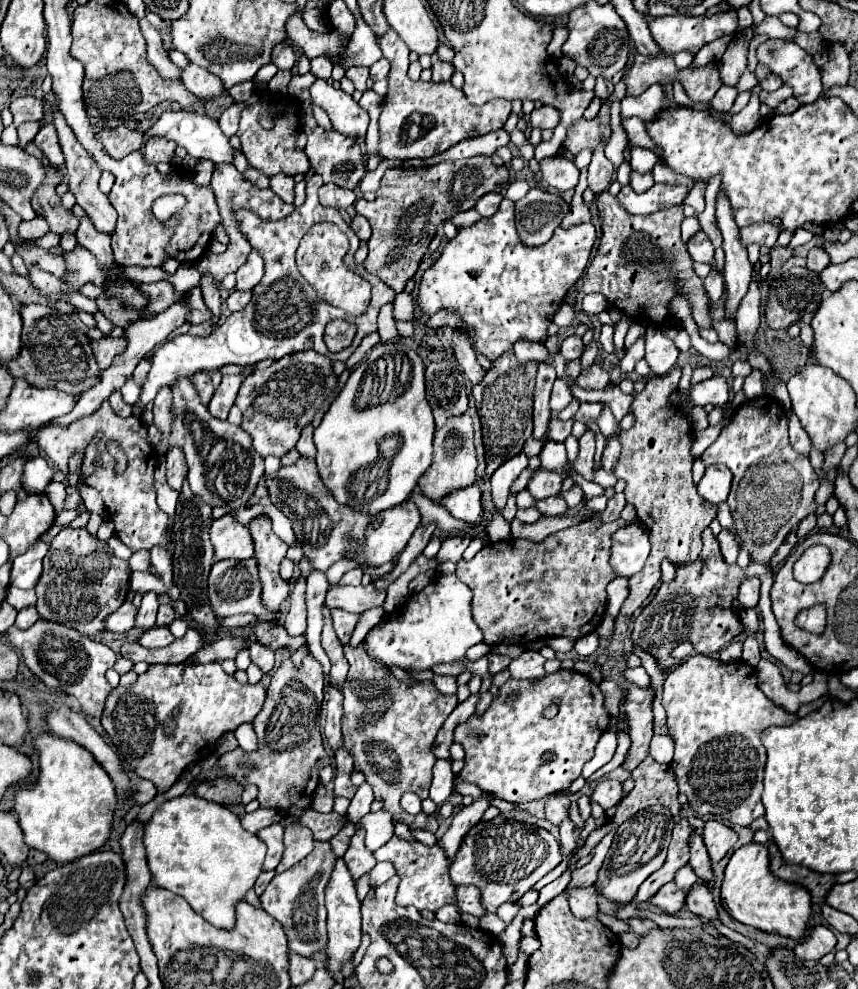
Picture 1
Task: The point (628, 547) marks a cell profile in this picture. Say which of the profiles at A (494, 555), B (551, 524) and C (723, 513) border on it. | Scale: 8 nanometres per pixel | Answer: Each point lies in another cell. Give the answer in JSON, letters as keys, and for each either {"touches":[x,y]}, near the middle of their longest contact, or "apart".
{"A":{"touches":[611,549]},"B":"apart","C":"apart"}

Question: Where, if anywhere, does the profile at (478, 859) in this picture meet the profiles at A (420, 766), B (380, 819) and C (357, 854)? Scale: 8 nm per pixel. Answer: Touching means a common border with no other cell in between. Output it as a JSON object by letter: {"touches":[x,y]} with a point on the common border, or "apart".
{"A":"apart","B":"apart","C":"apart"}

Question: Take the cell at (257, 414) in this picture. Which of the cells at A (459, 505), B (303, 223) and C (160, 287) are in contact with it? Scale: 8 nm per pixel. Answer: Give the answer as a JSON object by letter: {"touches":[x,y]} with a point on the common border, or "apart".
{"A":"apart","B":{"touches":[289,354]},"C":"apart"}

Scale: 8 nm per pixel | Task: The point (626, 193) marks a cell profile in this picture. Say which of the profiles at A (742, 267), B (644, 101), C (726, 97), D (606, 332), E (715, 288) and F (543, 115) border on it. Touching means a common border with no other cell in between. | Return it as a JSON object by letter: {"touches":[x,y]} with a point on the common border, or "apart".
{"A":"apart","B":"apart","C":"apart","D":"apart","E":"apart","F":"apart"}

